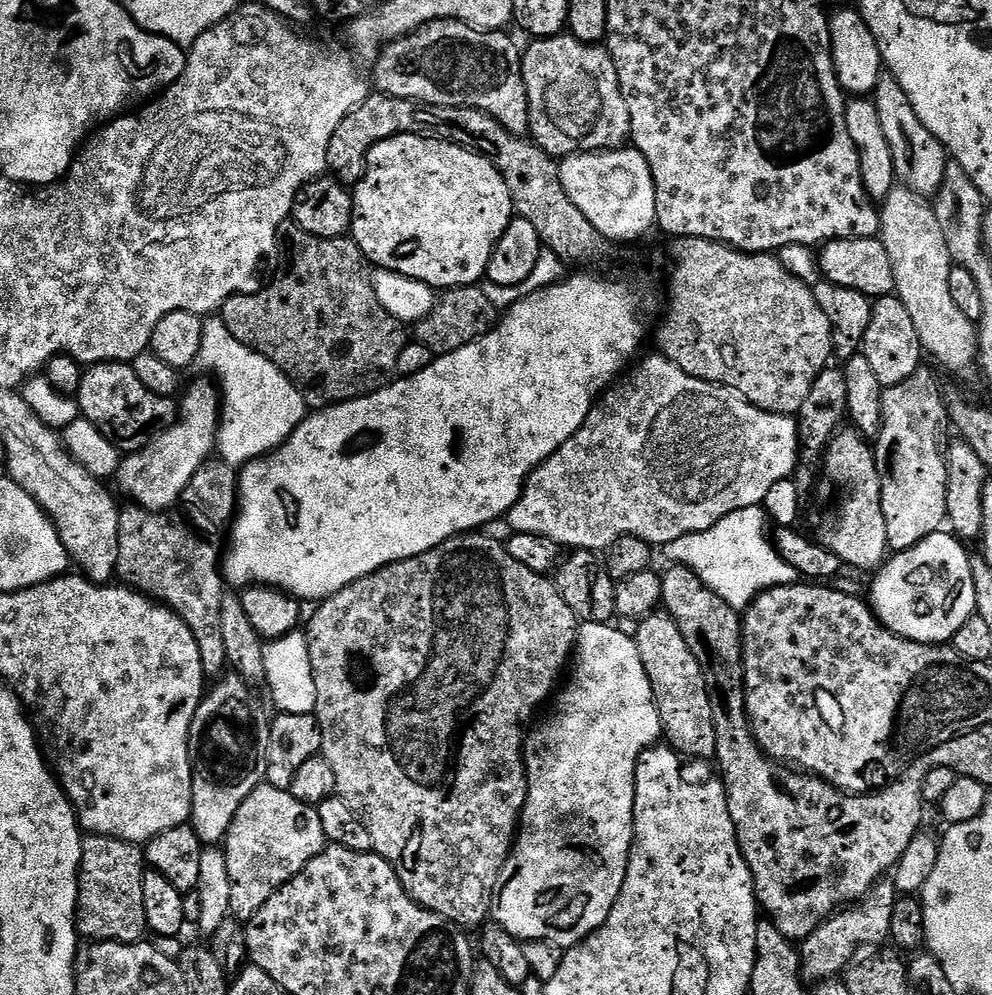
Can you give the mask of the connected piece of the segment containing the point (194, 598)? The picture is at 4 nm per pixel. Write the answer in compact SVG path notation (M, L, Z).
M138 504L120 508L118 526L118 566L116 576L127 587L172 609L187 620L220 620L221 596L225 593L222 564L216 548L199 540L183 519L175 520L164 512L152 512Z

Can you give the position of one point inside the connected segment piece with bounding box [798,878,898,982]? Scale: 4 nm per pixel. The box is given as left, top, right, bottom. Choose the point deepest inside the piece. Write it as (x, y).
(824, 955)

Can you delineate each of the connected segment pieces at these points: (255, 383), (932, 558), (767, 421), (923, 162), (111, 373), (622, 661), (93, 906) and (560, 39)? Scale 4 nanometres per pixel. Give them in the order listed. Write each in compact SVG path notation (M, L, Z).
M204 320L198 364L206 371L213 372L208 374L214 377L220 390L222 419L216 432L215 451L219 459L232 468L239 470L251 460L275 452L304 420L306 405L290 378L286 378L286 374L282 374L274 362L238 342L238 338L226 330L223 320Z
M941 530L930 534L922 542L918 542L912 548L908 548L904 552L897 552L887 557L886 563L871 577L872 580L872 600L870 599L870 607L876 613L877 618L885 628L890 629L895 636L901 636L907 640L913 640L919 644L935 644L943 645L945 642L951 641L952 636L962 626L962 622L966 622L976 612L976 591L974 590L974 578L972 577L972 556L967 552L965 545L952 535L951 531Z
M653 354L642 360L635 365L637 368L629 376L621 375L592 405L590 414L586 414L586 422L583 426L550 459L539 464L529 474L520 501L508 511L506 517L506 523L509 524L512 532L538 534L542 538L550 538L554 543L568 550L607 550L614 541L623 536L637 536L647 544L663 546L686 534L698 534L702 530L710 530L710 526L722 522L722 518L726 518L726 514L734 514L734 510L746 510L763 505L772 485L789 479L793 475L791 472L797 470L801 447L797 421L792 416L767 412L754 406L743 396L739 396L734 388L723 388L721 384L711 384L694 378L665 356Z
M881 75L874 93L878 119L882 121L882 134L886 134L886 142L890 142L890 154L894 154L894 170L896 179L903 187L914 190L925 198L935 197L936 191L944 181L945 166L950 162L944 147L938 142L926 126L914 114L914 106L910 106L910 98L898 86L896 79L890 75Z
M128 362L91 365L81 378L78 403L81 417L92 423L124 454L139 452L152 441L158 430L169 428L178 419L177 401L167 396L150 394L150 390L146 390L146 386L138 382L131 363Z
M581 623L571 672L572 681L559 689L552 713L527 733L524 770L528 773L528 800L520 811L516 839L496 883L490 913L491 919L517 940L544 940L561 950L597 932L614 910L632 849L636 767L640 755L662 736L650 678L646 678L638 646L629 633L619 632L612 624Z
M88 834L80 841L80 870L76 895L76 930L88 942L138 944L148 932L142 882L146 871L143 851L113 836Z
M571 34L536 38L531 43L528 49L523 49L520 69L528 99L528 131L537 146L553 158L625 147L632 134L630 110L626 110L626 98L622 98L618 74L607 47L583 44Z

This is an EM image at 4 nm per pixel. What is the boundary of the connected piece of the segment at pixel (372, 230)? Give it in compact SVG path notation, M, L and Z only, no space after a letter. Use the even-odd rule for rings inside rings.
M405 134L402 136L391 136L382 142L378 142L368 151L368 159L364 165L364 177L351 189L352 193L352 227L350 229L351 239L362 250L365 261L376 268L385 268L391 272L402 274L406 278L414 278L423 284L429 284L433 290L447 290L450 288L466 288L476 286L485 279L490 254L502 238L506 226L514 218L514 209L510 190L506 190L506 182L500 171L477 152L452 144L448 140L434 140L431 136L414 136Z

